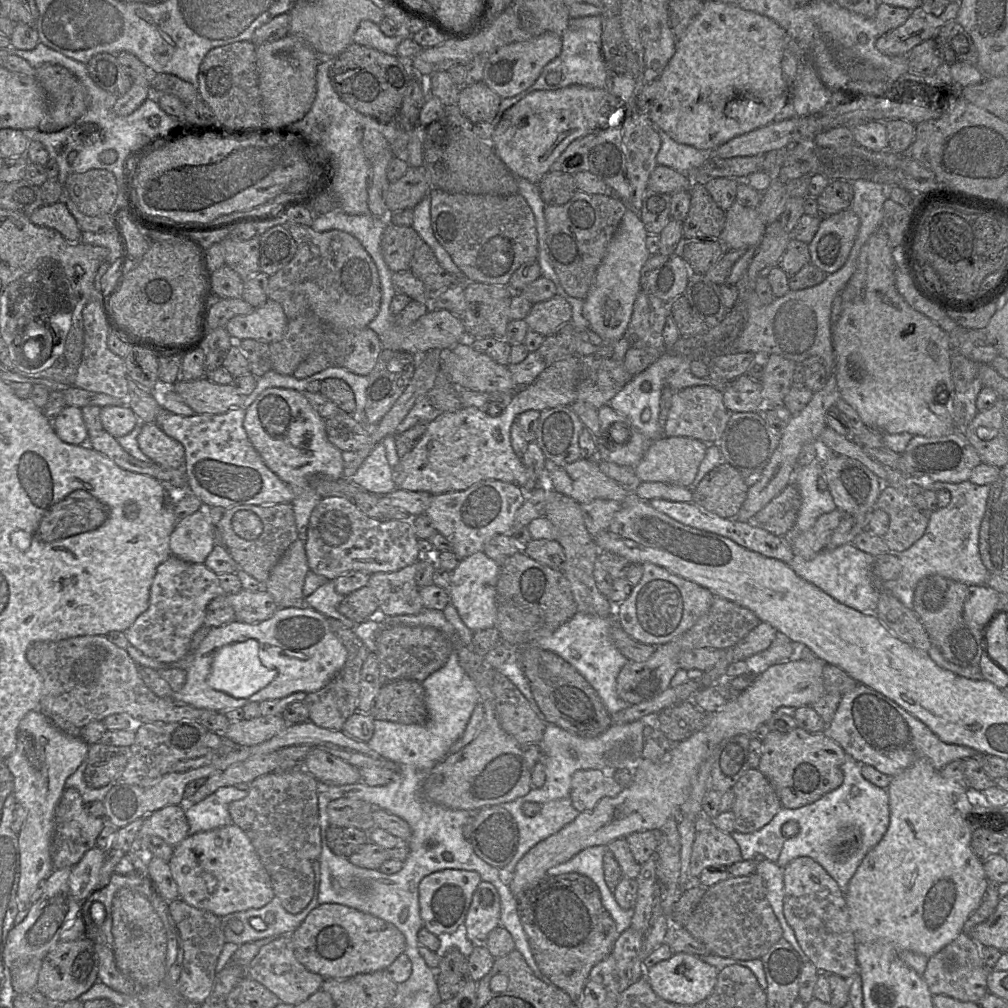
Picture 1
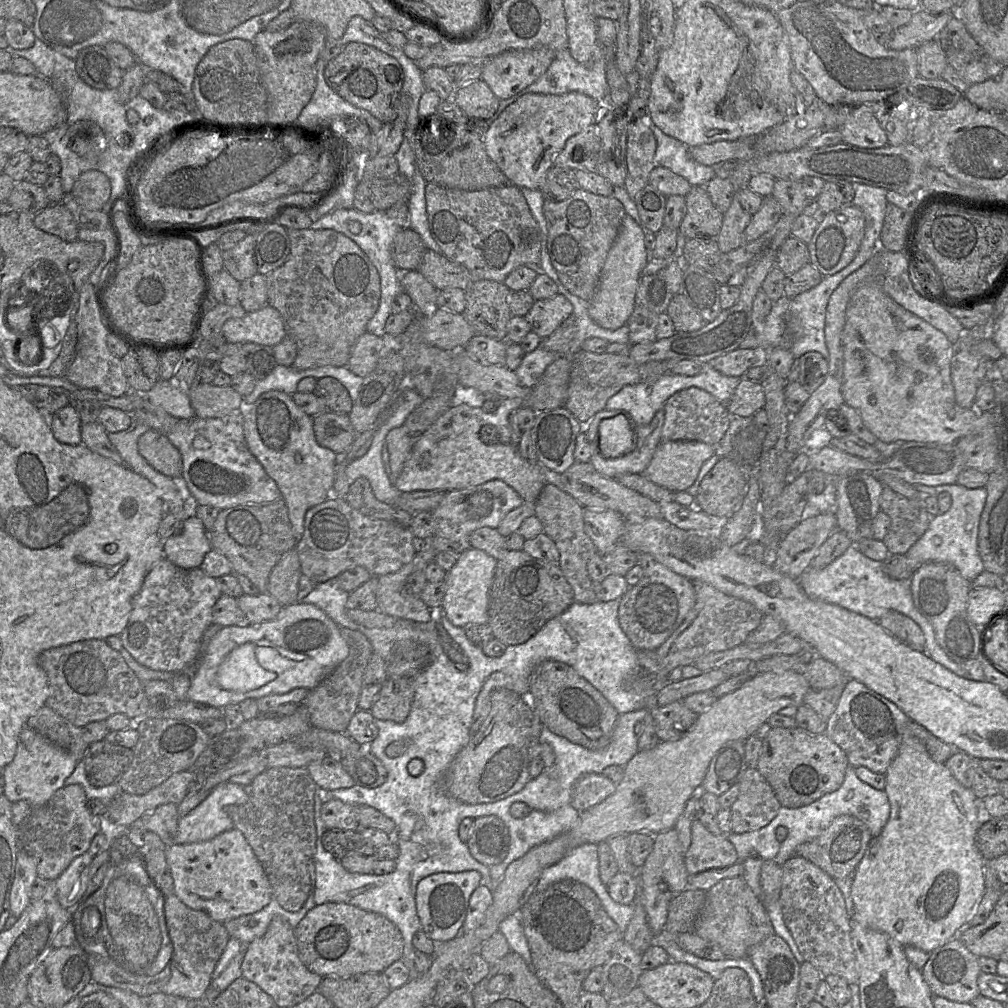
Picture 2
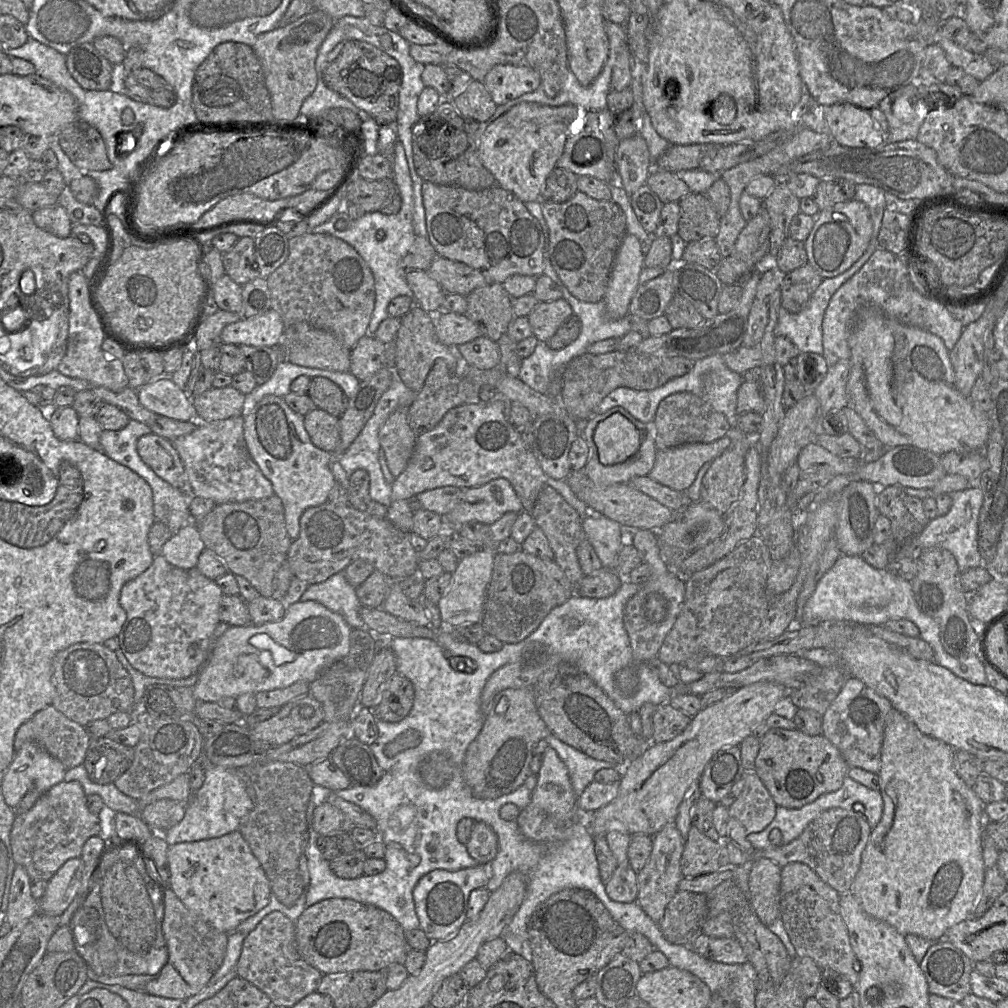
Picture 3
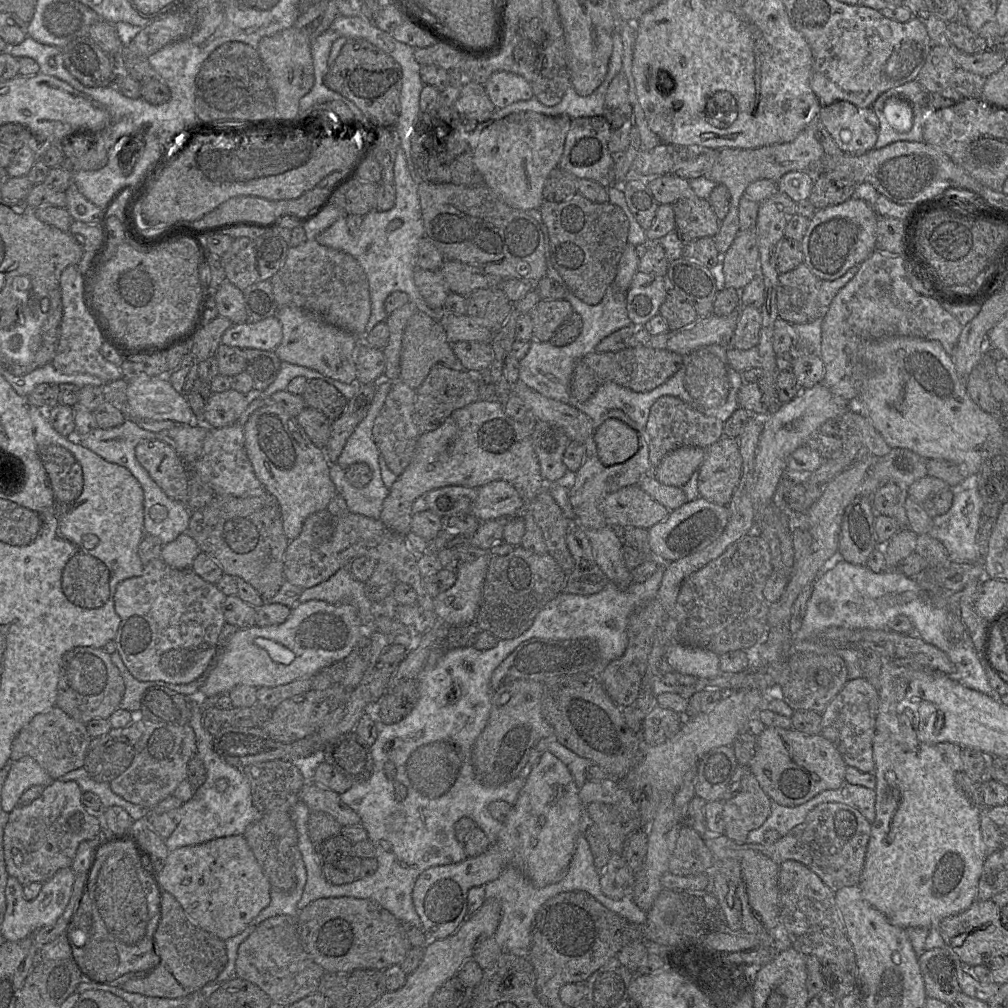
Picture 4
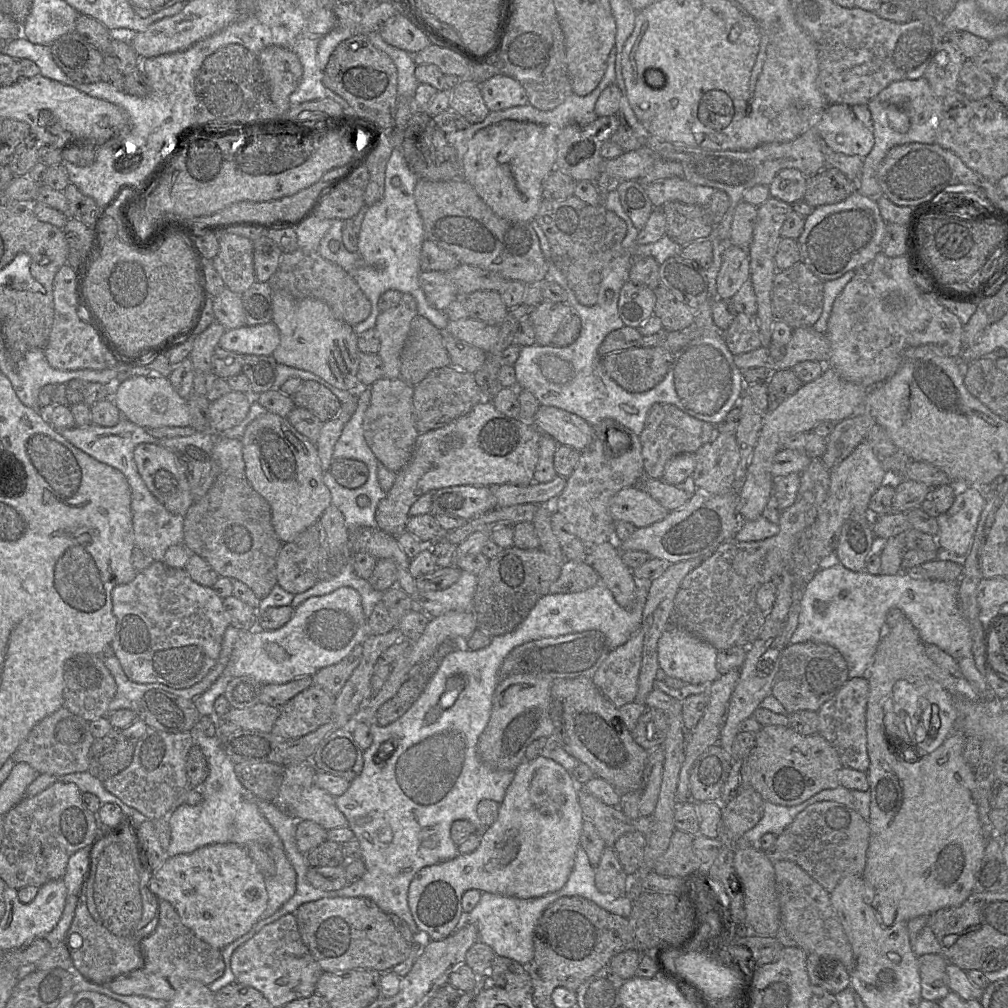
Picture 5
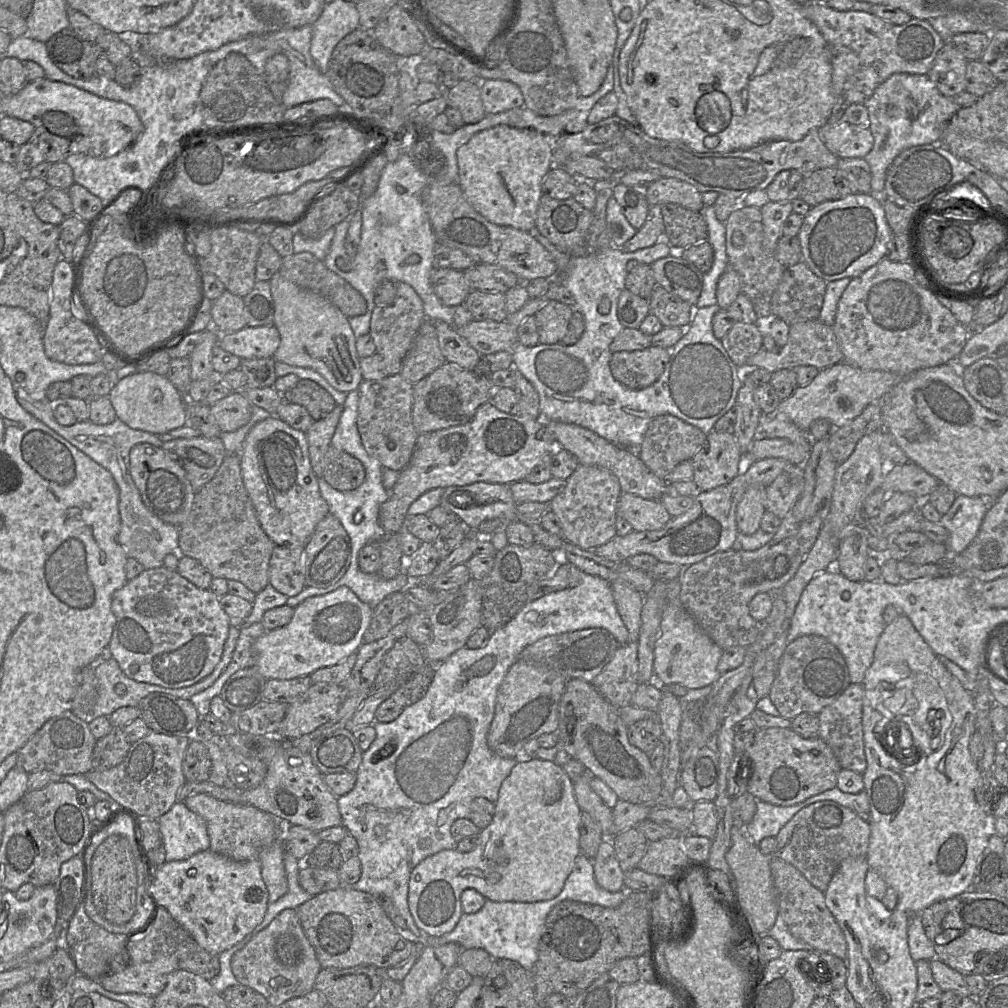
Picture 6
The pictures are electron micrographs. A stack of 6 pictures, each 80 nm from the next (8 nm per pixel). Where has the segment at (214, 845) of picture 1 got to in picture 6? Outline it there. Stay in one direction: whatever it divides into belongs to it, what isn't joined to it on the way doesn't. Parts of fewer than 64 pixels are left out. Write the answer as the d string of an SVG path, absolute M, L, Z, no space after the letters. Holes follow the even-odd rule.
M209 849L186 860L165 862L158 867L149 892L158 906L167 909L195 941L213 955L220 955L250 934L262 922L268 908L268 891L260 861L238 862Z

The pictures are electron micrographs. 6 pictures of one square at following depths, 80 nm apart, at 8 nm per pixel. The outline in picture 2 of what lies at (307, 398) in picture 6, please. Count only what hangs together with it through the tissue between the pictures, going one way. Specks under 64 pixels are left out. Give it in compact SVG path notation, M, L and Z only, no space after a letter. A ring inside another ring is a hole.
M335 378L317 379L313 394L320 398L331 412L348 415L352 409L353 401L348 390Z

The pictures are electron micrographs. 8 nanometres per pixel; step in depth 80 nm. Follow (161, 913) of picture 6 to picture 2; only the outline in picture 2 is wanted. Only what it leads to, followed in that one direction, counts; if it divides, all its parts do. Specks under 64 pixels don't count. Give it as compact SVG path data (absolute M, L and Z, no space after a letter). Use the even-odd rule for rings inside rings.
M174 893L164 896L165 919L169 937L173 945L170 962L171 977L162 989L162 993L187 999L201 999L212 982L211 975L230 938L223 923L212 919L206 912L186 906Z

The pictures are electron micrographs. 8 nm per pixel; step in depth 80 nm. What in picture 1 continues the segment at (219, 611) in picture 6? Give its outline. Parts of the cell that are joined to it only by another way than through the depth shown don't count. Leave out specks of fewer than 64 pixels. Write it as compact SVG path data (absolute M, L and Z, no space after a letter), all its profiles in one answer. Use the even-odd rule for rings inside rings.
M170 556L157 567L149 607L124 631L125 636L145 656L159 662L176 662L187 654L193 635L204 625L207 605L220 594L217 574L204 563L190 563Z

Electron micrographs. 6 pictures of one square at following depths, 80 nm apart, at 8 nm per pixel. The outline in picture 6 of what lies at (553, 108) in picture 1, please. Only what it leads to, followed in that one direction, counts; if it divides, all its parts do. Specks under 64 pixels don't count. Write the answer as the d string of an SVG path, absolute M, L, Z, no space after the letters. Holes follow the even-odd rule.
M507 125L484 130L457 150L457 183L471 206L491 223L533 232L542 184L554 166L555 142L534 130Z

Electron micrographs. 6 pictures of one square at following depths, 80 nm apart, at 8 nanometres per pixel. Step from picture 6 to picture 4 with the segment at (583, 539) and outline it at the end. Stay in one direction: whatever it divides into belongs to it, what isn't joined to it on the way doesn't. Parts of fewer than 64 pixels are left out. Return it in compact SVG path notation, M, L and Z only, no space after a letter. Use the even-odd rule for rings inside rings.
M613 409L612 413L601 418L598 425L610 418L619 419L636 432L639 439L639 448L627 461L612 466L605 466L598 458L598 451L596 451L593 440L584 442L585 452L583 463L575 474L568 471L566 486L569 489L569 501L574 512L574 520L585 531L597 530L609 525L602 512L603 500L608 494L626 486L638 485L640 480L652 471L645 427L638 425L620 409Z

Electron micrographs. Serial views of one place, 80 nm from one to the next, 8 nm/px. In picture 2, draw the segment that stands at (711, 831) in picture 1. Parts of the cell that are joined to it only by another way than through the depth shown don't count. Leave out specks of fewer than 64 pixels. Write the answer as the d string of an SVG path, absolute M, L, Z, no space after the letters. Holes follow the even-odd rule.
M697 819L691 826L691 843L684 854L689 875L717 868L728 868L739 862L737 851L727 835L714 835Z

